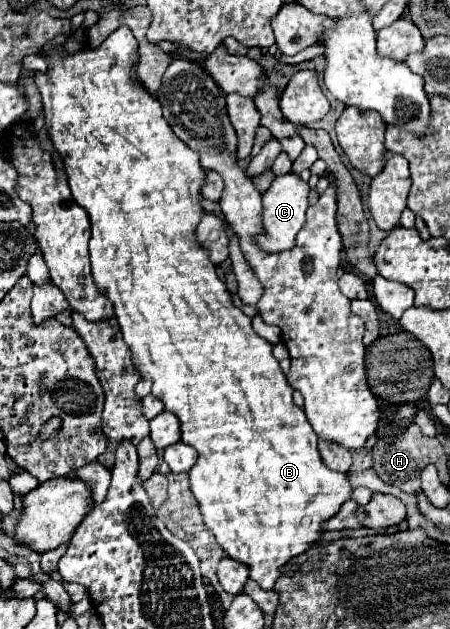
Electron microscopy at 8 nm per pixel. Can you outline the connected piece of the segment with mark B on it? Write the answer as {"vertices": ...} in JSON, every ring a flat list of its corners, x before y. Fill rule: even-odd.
{"vertices":[[121,27,119,31,111,33,99,49,81,49,75,55,67,55,63,47,57,47,45,59,51,65,51,71,45,75,35,73,35,85,43,97,45,125,49,127,49,135,51,135,55,149,63,157,71,193,75,201,89,213,89,219,91,219,89,251,91,251,93,279,97,287,105,291,107,297,113,301,115,315,123,331,123,339,131,347,133,361,141,377,153,381,151,393,165,403,165,411,175,413,181,421,181,431,183,431,181,441,195,447,199,453,199,459,195,467,189,471,189,477,191,477,191,491,195,499,199,501,207,529,217,537,217,543,225,549,225,553,231,559,249,565,249,577,253,581,257,581,265,591,271,591,275,581,281,577,281,567,287,565,287,561,291,561,293,557,311,549,323,535,323,523,329,521,333,515,337,515,341,505,351,499,353,487,349,483,349,477,347,473,337,473,323,463,319,449,317,449,317,439,315,439,317,435,311,423,307,421,303,409,299,409,293,403,293,389,287,385,285,373,281,371,279,361,271,353,273,345,267,343,263,337,259,337,251,327,251,317,247,317,241,309,233,305,231,293,227,285,217,277,215,265,211,263,207,249,195,237,195,227,199,225,203,211,205,211,201,205,201,187,205,183,205,171,199,165,199,155,193,149,189,149,163,119,159,101,153,95,149,95,143,87,139,87,139,81,133,79,133,71,137,65,135,63,137,41,133,33,127,27]]}

